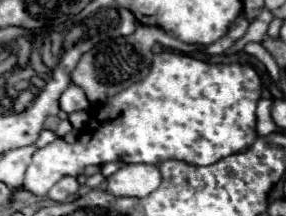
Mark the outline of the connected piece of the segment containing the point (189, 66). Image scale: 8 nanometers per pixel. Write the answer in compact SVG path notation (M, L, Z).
M161 52L153 56L149 74L129 86L127 90L107 100L101 112L95 114L89 128L79 134L73 144L67 144L63 138L53 140L45 148L33 154L33 160L25 172L23 188L43 196L49 188L59 182L63 176L79 176L89 164L101 166L105 162L143 162L143 164L161 164L169 158L183 160L187 164L209 166L219 162L225 156L247 152L257 140L255 132L255 108L261 98L261 78L247 64L207 64L199 58L185 54Z

